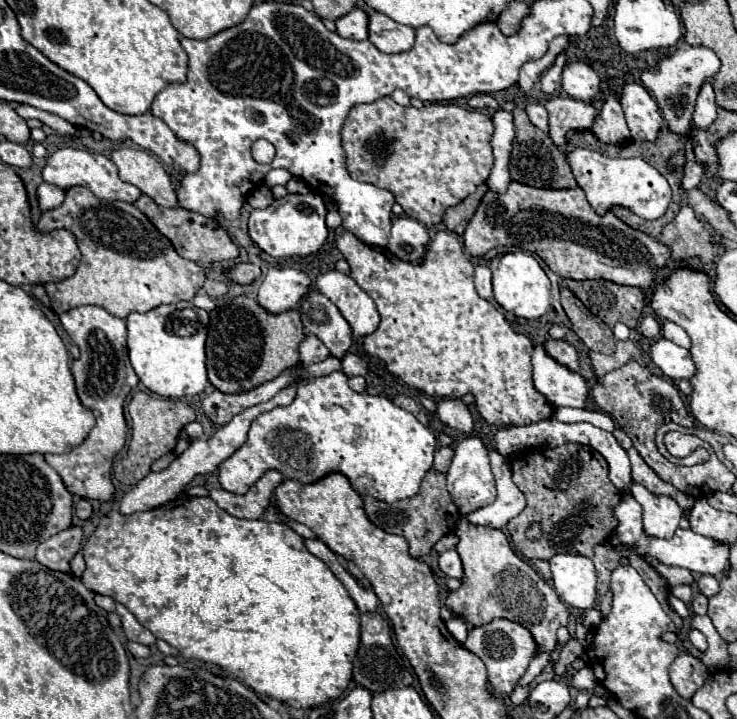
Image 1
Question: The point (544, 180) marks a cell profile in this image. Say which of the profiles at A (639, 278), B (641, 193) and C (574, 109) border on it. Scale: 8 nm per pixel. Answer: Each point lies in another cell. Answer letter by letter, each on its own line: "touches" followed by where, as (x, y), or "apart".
A: touches (543, 187)
B: touches (571, 171)
C: touches (552, 141)

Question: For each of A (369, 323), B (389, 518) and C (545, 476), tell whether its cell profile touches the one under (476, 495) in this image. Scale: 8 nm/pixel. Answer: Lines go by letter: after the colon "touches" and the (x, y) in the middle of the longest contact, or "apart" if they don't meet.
A: apart
B: touches (450, 495)
C: apart

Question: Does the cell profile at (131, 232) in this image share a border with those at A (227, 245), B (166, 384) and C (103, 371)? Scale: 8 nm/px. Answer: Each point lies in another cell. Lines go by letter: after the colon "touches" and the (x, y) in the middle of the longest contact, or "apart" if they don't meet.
A: touches (166, 237)
B: touches (157, 307)
C: touches (93, 305)

